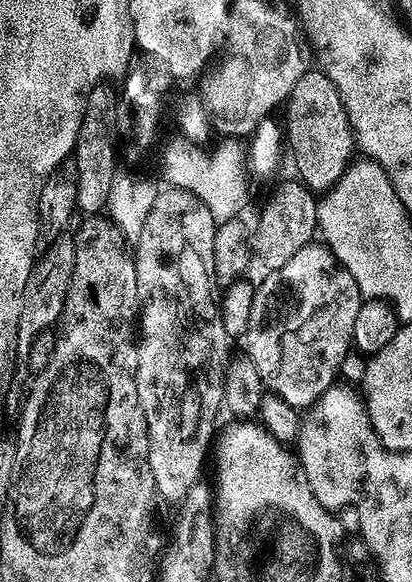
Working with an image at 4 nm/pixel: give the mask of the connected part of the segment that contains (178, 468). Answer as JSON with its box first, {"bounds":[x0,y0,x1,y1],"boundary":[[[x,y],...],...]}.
{"bounds":[132,188,232,504],"boundary":[[[162,188],[152,204],[152,212],[148,212],[148,220],[144,220],[137,242],[132,246],[140,303],[140,334],[146,337],[138,342],[136,392],[146,417],[150,441],[148,460],[154,489],[159,499],[167,498],[173,504],[180,503],[188,490],[200,482],[202,465],[205,462],[207,465],[216,434],[214,421],[218,418],[218,410],[223,409],[222,393],[232,339],[224,332],[220,287],[214,274],[212,244],[217,231],[212,212],[208,212],[208,207],[196,200],[192,192]]]}

